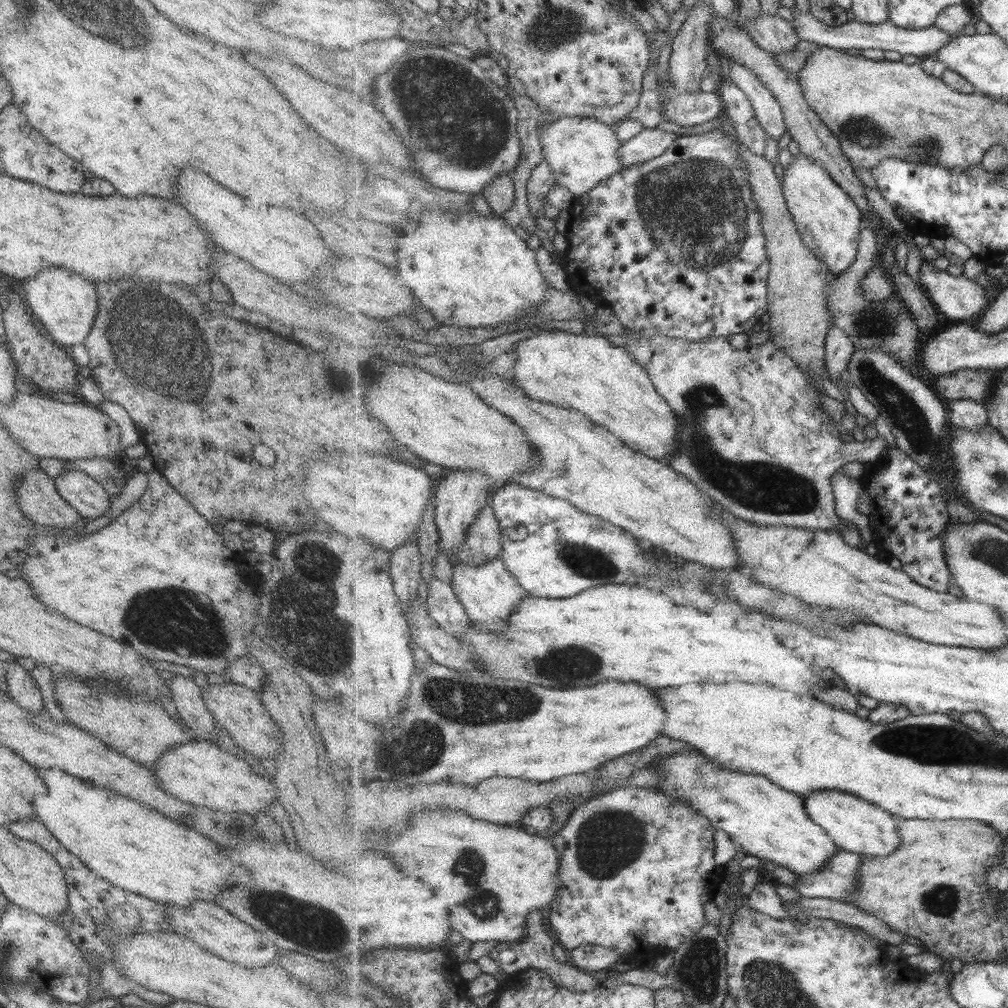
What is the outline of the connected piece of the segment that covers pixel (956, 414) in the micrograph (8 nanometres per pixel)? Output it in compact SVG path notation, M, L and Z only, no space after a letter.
M973 399L945 400L951 424L967 430L981 430L989 426L987 404Z

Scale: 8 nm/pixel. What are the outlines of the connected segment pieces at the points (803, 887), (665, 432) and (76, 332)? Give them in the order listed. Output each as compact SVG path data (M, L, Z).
M840 849L823 870L797 874L794 889L805 898L830 898L847 902L859 886L861 855Z
M553 329L523 339L514 344L511 350L515 352L515 365L510 373L518 386L533 400L549 402L567 410L575 408L599 426L610 429L631 449L657 461L666 461L672 454L676 454L679 418L675 416L669 401L655 388L647 369L625 347L613 346L611 340L602 334L587 336L582 332L575 335Z
M49 266L35 272L35 276L26 277L23 283L17 283L15 289L42 324L47 336L57 345L71 347L85 340L97 313L97 294L91 282L83 280L71 270Z

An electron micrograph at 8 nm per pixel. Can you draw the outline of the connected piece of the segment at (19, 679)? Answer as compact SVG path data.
M15 660L7 661L5 665L5 681L9 697L19 708L29 714L39 714L43 710L41 694L29 671L21 667Z

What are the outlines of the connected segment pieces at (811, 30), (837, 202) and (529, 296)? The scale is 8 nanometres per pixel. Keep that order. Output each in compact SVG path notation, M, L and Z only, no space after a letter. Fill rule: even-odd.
M797 6L791 8L795 18L793 25L797 27L798 36L802 41L813 42L825 48L833 48L839 51L845 49L881 50L896 51L902 55L919 56L937 56L937 54L945 49L953 40L947 32L941 30L937 25L929 28L908 30L897 26L893 21L889 20L881 24L867 24L859 21L848 22L847 24L832 27L819 21L810 11L799 11Z
M799 153L791 159L791 163L787 166L787 170L783 173L783 192L794 221L798 225L798 230L802 233L803 240L808 248L815 254L815 257L825 262L831 269L833 274L840 275L845 272L858 256L859 242L861 239L861 230L864 226L864 214L862 209L858 207L849 193L839 185L823 168L823 164L807 158L805 154Z
M427 210L419 224L409 220L395 226L399 235L399 276L439 324L472 329L511 326L519 322L523 310L537 310L547 294L548 282L539 268L536 250L529 248L505 219L495 214Z

